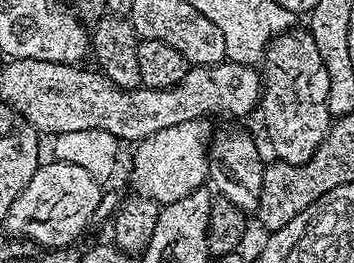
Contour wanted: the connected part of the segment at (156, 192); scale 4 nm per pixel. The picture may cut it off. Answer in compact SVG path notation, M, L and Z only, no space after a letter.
M185 120L185 124L173 124L173 128L161 128L153 136L143 139L135 150L135 186L140 195L152 198L154 202L166 204L176 202L200 189L209 178L209 142L205 139L211 134L210 121Z

